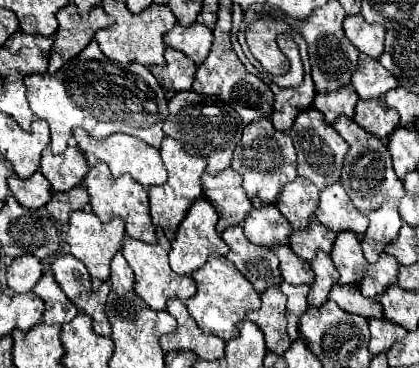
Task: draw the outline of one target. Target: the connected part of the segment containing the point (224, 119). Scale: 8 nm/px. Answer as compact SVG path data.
M187 90L187 92L177 92L169 100L169 118L163 124L163 130L167 136L179 140L189 154L205 158L209 174L217 174L231 166L231 156L235 146L239 144L243 126L245 126L243 120L239 118L237 110L233 110L231 106L211 96L195 94L193 90Z

